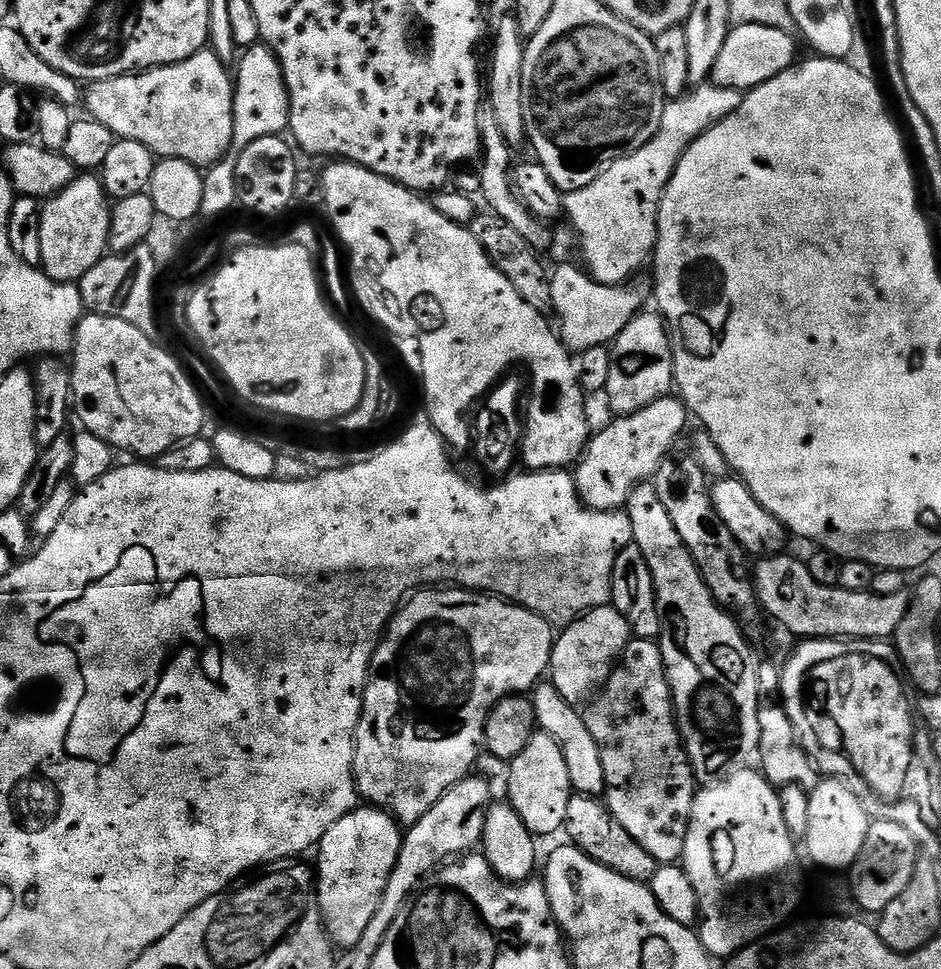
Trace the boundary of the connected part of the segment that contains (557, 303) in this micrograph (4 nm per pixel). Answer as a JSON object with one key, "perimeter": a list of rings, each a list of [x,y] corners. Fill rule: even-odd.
{"perimeter":[[[572,262],[559,265],[557,272],[551,273],[552,312],[560,319],[558,335],[569,352],[581,354],[591,347],[611,345],[616,336],[626,327],[637,312],[645,307],[644,299],[650,292],[644,288],[620,288],[616,282],[593,280],[587,271],[578,269]]]}

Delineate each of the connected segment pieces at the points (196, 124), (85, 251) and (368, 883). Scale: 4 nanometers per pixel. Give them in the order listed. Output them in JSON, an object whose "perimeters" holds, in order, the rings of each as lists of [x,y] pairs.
{"perimeters":[[[[211,50],[195,52],[177,64],[163,64],[160,68],[145,68],[123,76],[111,76],[94,80],[86,88],[87,115],[102,122],[112,135],[121,140],[142,142],[160,158],[185,160],[197,166],[211,166],[227,153],[232,144],[234,118],[232,117],[232,94],[234,80],[229,69]]],[[[80,174],[66,190],[51,197],[43,205],[42,214],[42,258],[39,267],[55,280],[79,282],[109,251],[108,235],[112,204],[104,190],[104,181],[96,174]]],[[[357,806],[347,812],[326,834],[320,839],[320,872],[318,868],[318,899],[320,901],[320,914],[324,917],[324,927],[333,945],[347,950],[362,938],[366,926],[370,926],[370,918],[380,905],[382,894],[386,890],[386,882],[398,862],[398,854],[402,843],[402,828],[391,812],[379,806]]]]}

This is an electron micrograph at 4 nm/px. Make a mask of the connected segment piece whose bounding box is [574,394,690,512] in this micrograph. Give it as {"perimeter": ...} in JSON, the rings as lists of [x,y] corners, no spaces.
{"perimeter":[[[679,395],[659,396],[642,406],[642,410],[617,415],[600,433],[593,435],[574,468],[574,479],[580,499],[589,508],[603,512],[620,510],[628,503],[630,490],[636,484],[651,481],[660,463],[669,455],[676,439],[690,421],[690,413]]]}

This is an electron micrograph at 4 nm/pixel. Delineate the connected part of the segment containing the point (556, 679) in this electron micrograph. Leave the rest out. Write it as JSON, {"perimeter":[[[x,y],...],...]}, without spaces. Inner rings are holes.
{"perimeter":[[[607,604],[589,609],[569,623],[563,632],[553,643],[550,683],[558,689],[562,698],[580,702],[583,696],[591,697],[608,681],[619,656],[632,639],[632,631],[624,615]]]}

